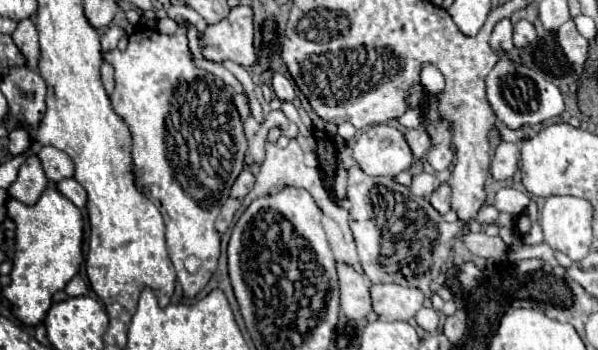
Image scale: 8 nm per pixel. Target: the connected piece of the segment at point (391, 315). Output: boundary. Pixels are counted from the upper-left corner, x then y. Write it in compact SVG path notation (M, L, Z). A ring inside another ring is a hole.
M373 284L371 286L373 312L387 322L411 320L423 306L423 292L417 288L403 288L397 284Z

